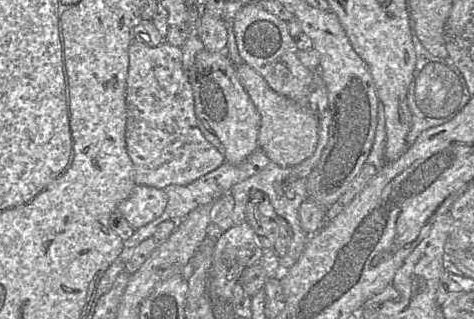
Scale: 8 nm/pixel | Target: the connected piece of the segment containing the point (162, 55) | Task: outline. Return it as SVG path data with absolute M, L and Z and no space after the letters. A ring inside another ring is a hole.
M132 41L128 58L125 139L127 153L133 163L135 184L158 189L172 184L188 185L221 166L225 162L224 156L206 140L199 128L192 87L182 66L181 48L166 41L156 47Z

